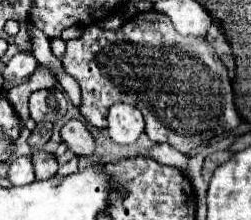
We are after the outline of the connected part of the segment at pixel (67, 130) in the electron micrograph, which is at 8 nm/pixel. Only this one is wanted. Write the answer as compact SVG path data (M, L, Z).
M70 119L62 129L62 141L68 145L70 151L74 151L78 157L92 157L94 155L94 139L86 125L78 119Z

